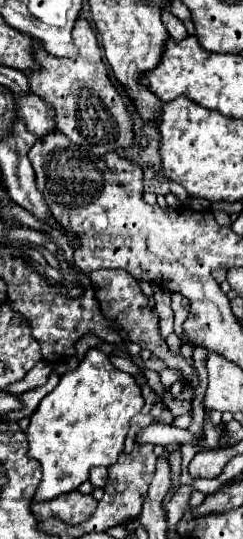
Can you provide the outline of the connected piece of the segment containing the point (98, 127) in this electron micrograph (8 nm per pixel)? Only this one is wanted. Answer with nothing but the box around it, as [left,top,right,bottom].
[27,17,135,157]

